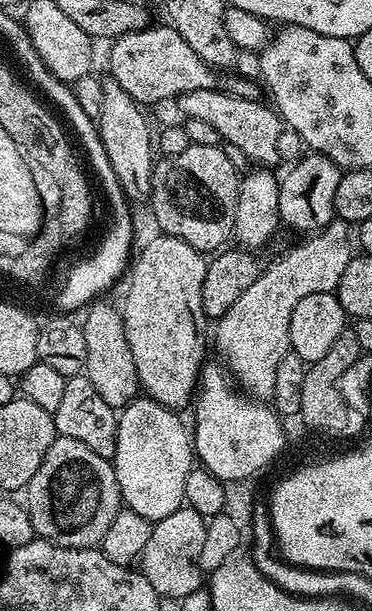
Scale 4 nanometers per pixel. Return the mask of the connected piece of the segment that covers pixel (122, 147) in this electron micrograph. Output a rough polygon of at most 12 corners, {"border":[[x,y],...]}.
{"border":[[116,82],[102,88],[101,142],[126,197],[152,193],[154,130]]}

